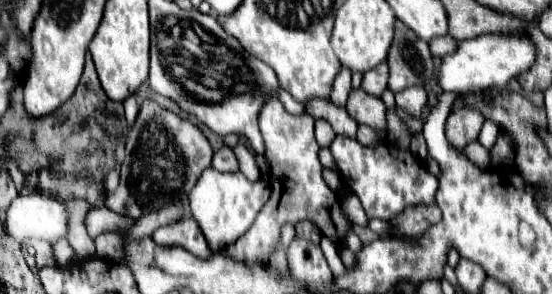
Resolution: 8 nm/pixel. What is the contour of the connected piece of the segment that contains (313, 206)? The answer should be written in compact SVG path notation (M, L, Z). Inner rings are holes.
M270 96L266 98L258 114L258 124L266 144L266 158L270 162L272 196L268 204L260 210L252 228L236 244L228 246L224 254L244 264L256 260L268 260L274 250L274 244L280 240L280 228L286 222L296 224L300 220L316 222L316 226L324 232L324 236L332 238L338 250L342 250L344 236L348 232L348 220L342 214L338 196L322 180L322 164L318 160L320 146L316 144L314 138L314 118L310 118L308 114L292 116L284 110L278 98Z

